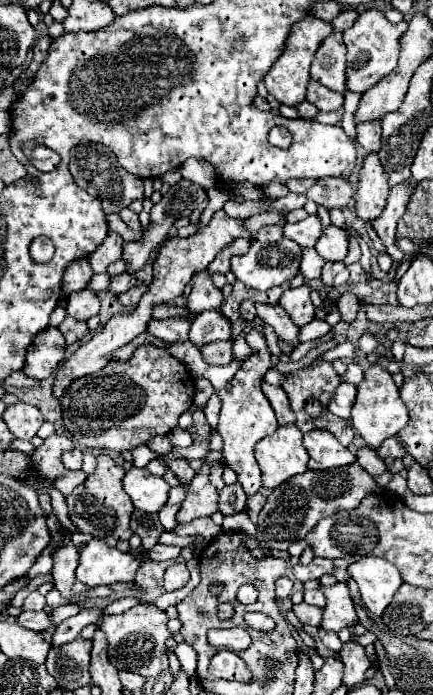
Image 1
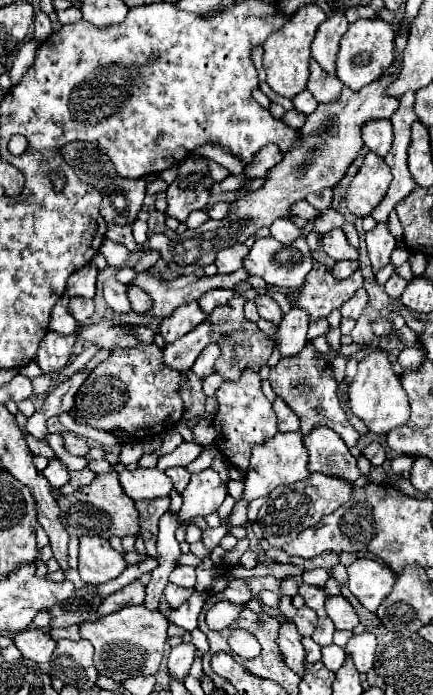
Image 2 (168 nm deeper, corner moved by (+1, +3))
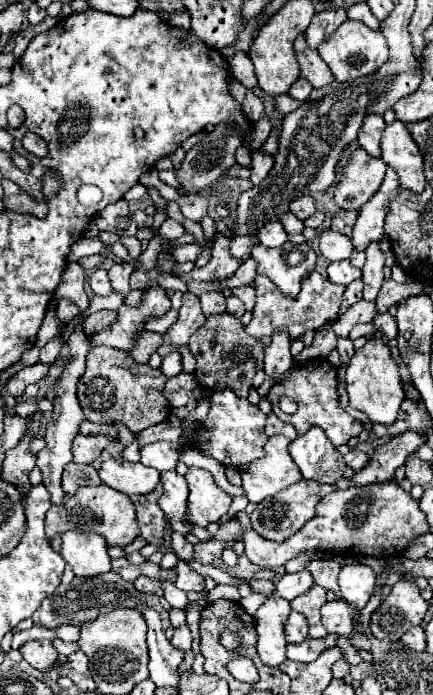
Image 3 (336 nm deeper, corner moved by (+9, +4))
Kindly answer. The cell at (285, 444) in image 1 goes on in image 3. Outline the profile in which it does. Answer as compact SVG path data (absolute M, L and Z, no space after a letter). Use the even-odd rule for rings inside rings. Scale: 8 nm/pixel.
M273 435L265 443L265 457L245 465L245 471L239 469L243 489L251 503L259 503L303 479L287 447L289 439L285 435Z

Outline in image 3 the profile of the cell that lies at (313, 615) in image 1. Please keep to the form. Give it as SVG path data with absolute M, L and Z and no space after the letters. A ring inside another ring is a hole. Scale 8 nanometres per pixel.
M291 611L285 621L285 635L287 643L301 643L307 639L307 621L301 617L301 613Z

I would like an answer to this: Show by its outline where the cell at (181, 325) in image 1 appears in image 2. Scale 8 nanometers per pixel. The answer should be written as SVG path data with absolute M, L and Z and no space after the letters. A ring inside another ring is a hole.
M189 302L185 306L179 306L171 318L165 318L159 324L159 332L167 344L175 342L177 338L185 336L193 328L197 328L201 322L207 320L207 314L199 308L197 302Z

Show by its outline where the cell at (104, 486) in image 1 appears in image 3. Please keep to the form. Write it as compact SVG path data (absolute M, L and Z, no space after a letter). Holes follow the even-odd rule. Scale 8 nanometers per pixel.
M107 485L97 487L81 487L77 493L65 501L63 505L51 505L51 509L45 515L45 531L47 539L51 541L59 531L79 531L79 533L99 533L105 537L107 545L119 545L125 547L139 535L139 527L135 521L135 505L129 497L123 493L117 493L115 489L109 489Z

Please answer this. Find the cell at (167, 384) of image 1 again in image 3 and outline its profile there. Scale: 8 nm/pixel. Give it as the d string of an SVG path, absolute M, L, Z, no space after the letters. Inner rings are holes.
M91 347L87 353L87 369L77 385L77 399L83 417L91 423L123 423L131 433L139 433L169 417L169 403L163 397L167 377L149 365L139 365L129 353L109 347Z

